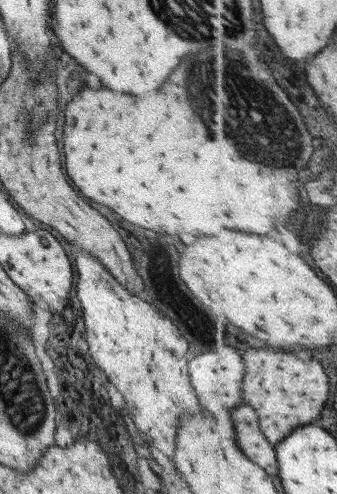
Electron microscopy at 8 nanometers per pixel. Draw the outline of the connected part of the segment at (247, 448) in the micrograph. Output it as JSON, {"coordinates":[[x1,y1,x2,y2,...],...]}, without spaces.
{"coordinates":[[242,406,236,410,236,428,240,428,240,444,244,444,244,452,256,460,256,464,264,464,272,476,280,474,276,446,262,432,260,416,252,406]]}

